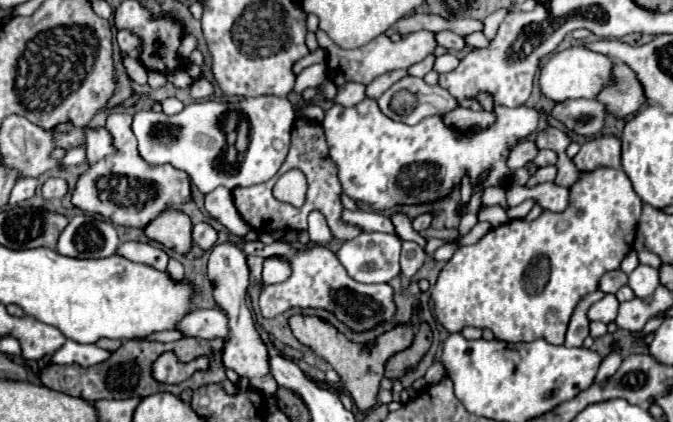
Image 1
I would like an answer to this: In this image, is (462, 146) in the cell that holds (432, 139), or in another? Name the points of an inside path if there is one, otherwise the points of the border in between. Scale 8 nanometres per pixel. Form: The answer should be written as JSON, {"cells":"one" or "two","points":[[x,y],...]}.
{"cells":"one","points":[[447,149]]}

